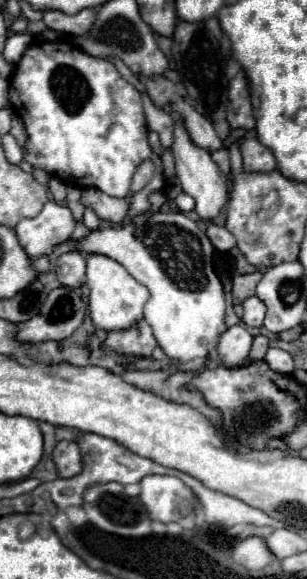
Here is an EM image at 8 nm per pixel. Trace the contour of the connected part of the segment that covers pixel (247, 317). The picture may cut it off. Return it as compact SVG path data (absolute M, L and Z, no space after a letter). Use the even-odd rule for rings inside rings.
M256 296L244 300L242 308L244 308L244 312L242 312L242 322L244 322L248 328L262 326L262 320L264 320L264 304L260 304L260 300L256 300Z

